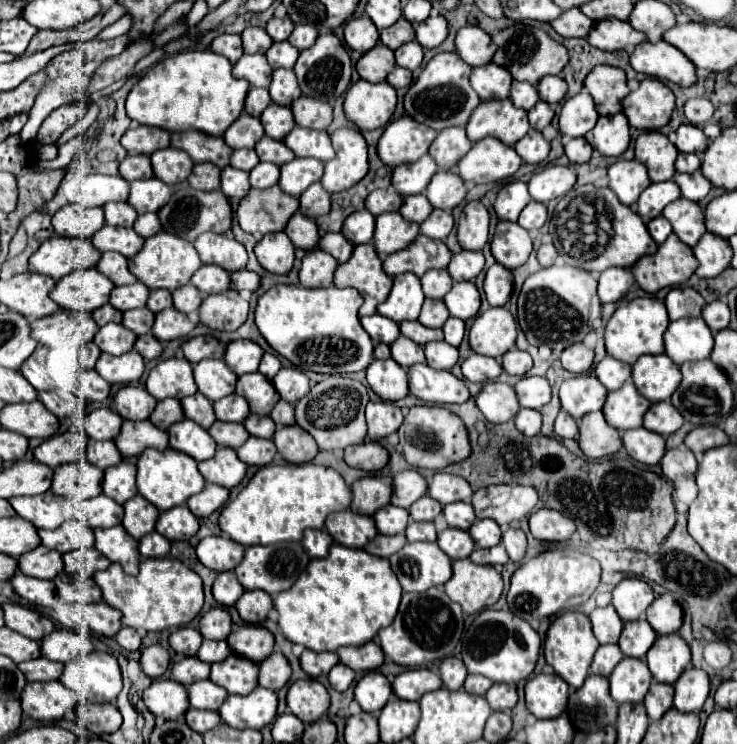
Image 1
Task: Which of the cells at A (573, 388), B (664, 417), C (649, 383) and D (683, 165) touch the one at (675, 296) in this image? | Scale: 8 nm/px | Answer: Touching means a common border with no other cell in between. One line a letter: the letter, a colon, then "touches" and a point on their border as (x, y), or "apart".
A: apart
B: apart
C: apart
D: apart

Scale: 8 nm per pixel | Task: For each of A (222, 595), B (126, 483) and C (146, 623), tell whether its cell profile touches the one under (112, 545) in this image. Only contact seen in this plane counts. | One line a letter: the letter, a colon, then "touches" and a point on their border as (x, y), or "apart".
A: apart
B: apart
C: touches (125, 571)

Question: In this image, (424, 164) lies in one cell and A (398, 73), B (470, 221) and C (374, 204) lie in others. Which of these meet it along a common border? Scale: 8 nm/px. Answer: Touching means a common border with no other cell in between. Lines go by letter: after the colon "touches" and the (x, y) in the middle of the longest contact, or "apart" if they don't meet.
A: apart
B: apart
C: touches (397, 191)

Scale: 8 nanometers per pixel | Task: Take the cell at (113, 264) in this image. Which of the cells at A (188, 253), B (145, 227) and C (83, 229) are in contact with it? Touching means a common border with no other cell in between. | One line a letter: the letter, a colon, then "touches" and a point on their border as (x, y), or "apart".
A: touches (131, 271)
B: apart
C: apart

